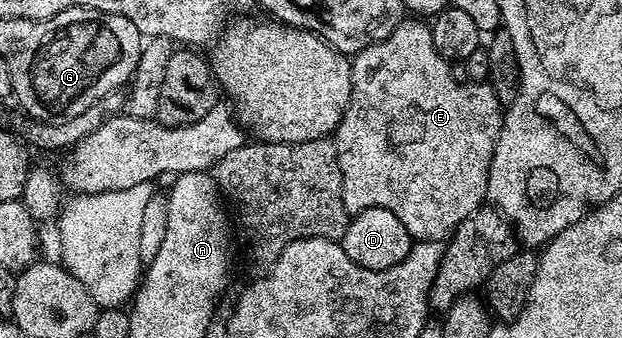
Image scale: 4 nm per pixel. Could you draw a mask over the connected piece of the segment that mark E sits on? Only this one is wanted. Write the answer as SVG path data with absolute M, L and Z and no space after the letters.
M410 20L399 22L397 28L393 28L393 32L389 32L389 36L385 36L380 42L369 44L351 58L351 95L347 100L347 107L343 110L341 120L333 131L333 141L337 152L337 164L341 172L340 194L343 197L343 209L347 211L348 215L359 214L365 208L385 208L389 212L393 212L393 216L397 216L404 231L410 237L412 234L412 239L434 244L434 242L442 243L444 240L450 239L452 232L461 224L461 220L465 220L465 216L469 216L476 208L484 205L487 197L489 168L495 155L499 129L503 127L504 111L490 85L472 84L467 80L458 82L451 75L452 63L443 58L441 52L437 52L437 48L433 44L430 25L423 20L415 21L419 22L410 22Z

